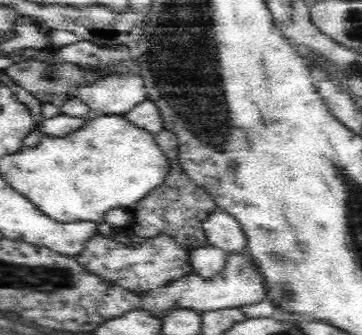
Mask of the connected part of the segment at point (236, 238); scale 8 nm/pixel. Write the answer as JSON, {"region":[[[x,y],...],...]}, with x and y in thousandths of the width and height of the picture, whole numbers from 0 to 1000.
{"region":[[[594,624],[558,672],[575,728],[622,755],[655,755],[680,740],[680,707],[646,648],[619,627]]]}

